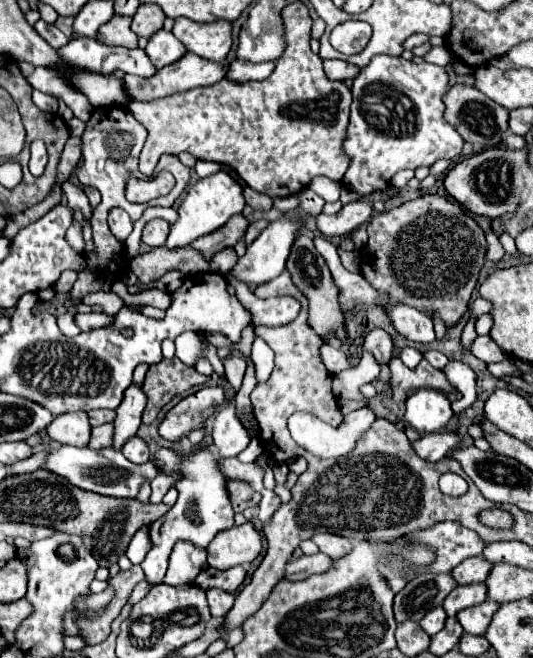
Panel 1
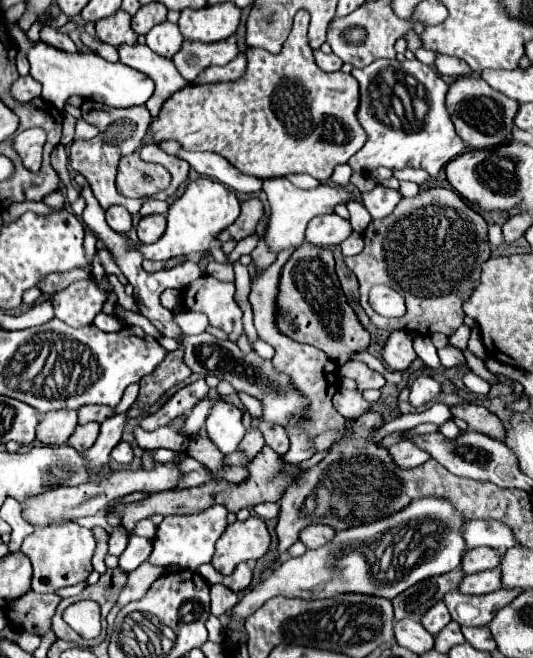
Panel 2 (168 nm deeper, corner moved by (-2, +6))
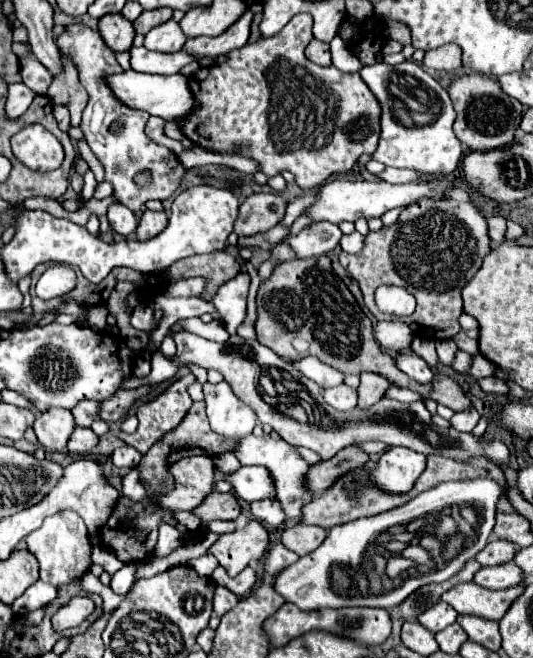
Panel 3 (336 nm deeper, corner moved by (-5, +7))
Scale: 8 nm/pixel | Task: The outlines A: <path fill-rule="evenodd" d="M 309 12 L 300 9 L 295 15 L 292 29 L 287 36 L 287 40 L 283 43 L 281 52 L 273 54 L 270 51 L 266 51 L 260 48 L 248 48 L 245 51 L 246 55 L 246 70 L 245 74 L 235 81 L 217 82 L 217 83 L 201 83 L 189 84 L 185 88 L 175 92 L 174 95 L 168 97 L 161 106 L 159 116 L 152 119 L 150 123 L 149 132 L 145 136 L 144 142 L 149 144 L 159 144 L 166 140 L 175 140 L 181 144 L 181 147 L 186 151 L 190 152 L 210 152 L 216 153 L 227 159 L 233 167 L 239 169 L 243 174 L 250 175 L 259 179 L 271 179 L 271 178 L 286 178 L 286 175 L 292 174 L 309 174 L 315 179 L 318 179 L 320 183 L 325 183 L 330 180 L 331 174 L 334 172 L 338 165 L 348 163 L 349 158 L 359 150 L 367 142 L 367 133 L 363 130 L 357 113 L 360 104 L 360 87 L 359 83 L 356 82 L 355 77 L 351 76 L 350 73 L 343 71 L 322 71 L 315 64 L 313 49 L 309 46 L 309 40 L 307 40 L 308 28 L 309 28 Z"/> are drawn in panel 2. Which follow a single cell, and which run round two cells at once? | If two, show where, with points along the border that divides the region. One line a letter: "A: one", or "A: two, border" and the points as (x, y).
A: one

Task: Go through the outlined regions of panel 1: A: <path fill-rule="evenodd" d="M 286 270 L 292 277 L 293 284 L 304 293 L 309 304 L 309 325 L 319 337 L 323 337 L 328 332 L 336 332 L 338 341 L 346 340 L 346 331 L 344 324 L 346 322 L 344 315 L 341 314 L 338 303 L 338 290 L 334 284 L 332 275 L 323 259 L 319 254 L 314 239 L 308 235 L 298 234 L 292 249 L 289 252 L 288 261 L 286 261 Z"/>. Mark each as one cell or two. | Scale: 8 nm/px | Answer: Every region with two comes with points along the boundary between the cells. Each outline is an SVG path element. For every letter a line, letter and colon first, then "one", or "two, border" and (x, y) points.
A: one

